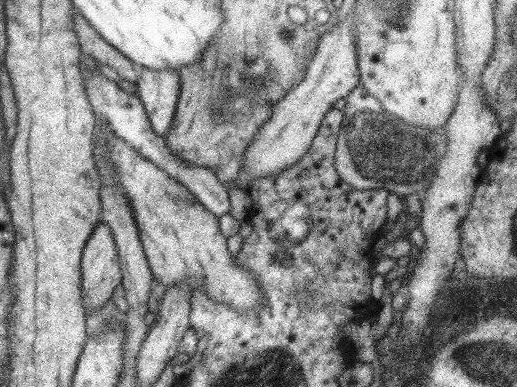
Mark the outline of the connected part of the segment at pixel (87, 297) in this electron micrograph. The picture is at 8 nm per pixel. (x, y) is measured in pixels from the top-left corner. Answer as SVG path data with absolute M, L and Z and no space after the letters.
M101 223L96 226L94 234L86 243L86 247L82 252L81 259L81 273L82 273L82 305L86 312L96 311L102 305L106 305L106 301L110 301L114 289L118 287L123 281L123 274L121 271L121 263L119 259L118 249L111 231L106 223Z

